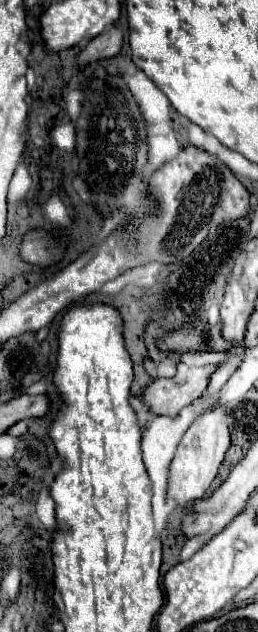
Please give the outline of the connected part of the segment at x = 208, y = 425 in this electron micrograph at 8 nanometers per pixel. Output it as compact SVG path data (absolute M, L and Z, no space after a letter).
M221 407L215 411L207 411L207 413L199 415L193 421L193 425L185 431L185 435L181 437L181 443L175 451L173 461L171 461L167 495L183 507L189 507L193 501L197 501L205 495L205 491L209 489L211 481L217 475L219 465L223 463L225 451L229 449L229 443L231 443L229 441L229 429L227 429L223 419L225 419L225 411Z

